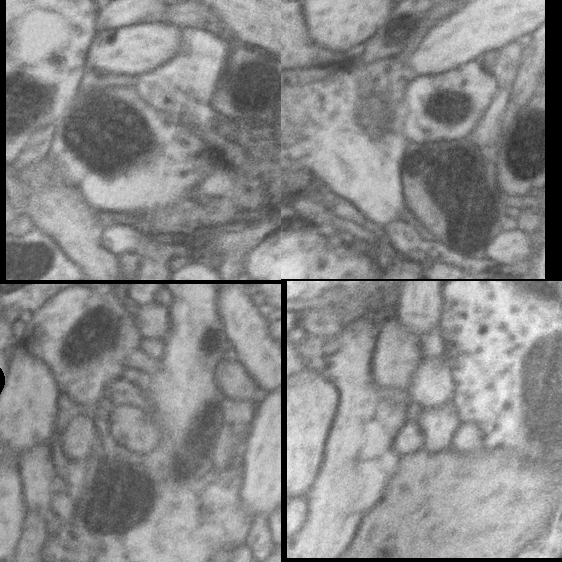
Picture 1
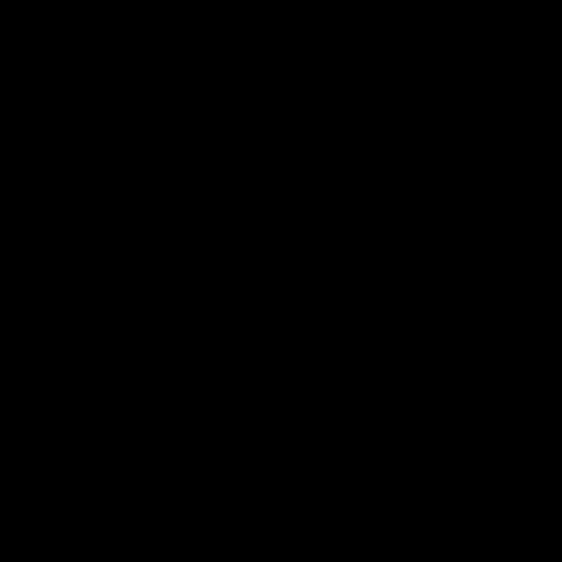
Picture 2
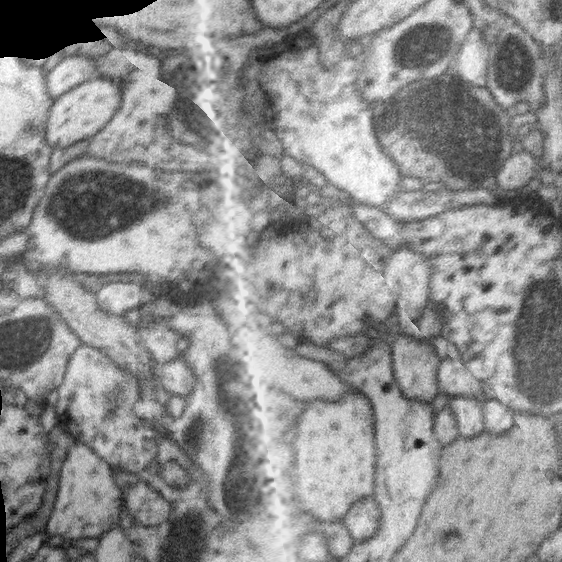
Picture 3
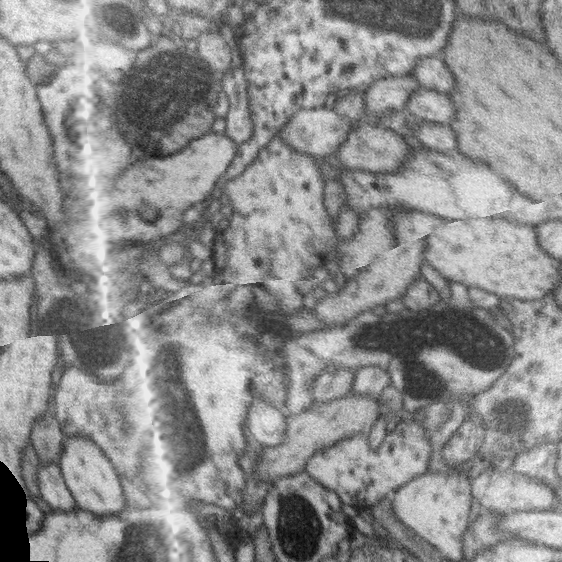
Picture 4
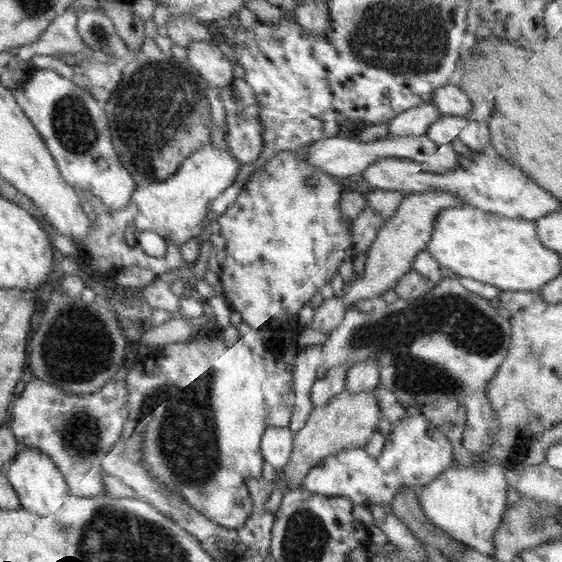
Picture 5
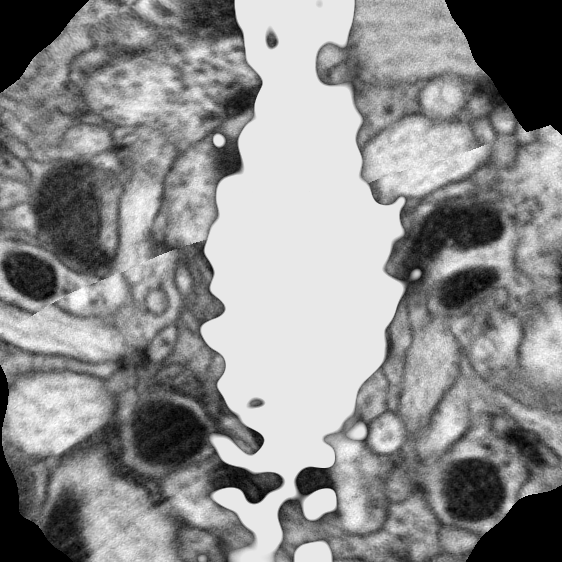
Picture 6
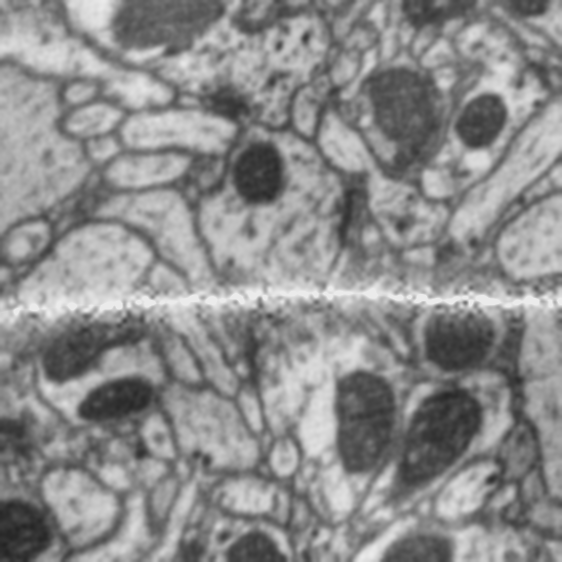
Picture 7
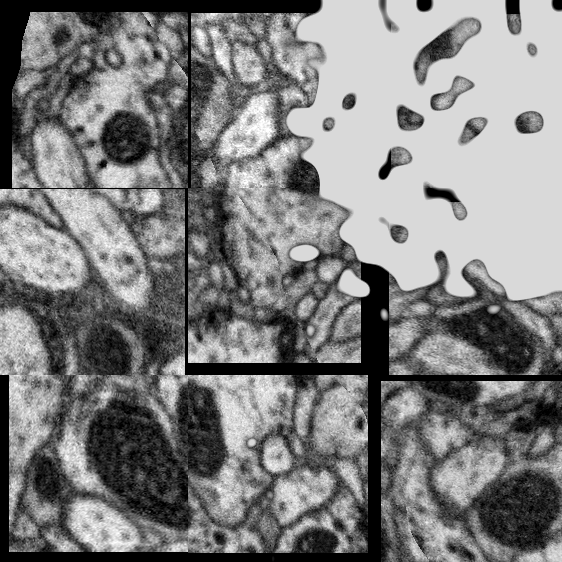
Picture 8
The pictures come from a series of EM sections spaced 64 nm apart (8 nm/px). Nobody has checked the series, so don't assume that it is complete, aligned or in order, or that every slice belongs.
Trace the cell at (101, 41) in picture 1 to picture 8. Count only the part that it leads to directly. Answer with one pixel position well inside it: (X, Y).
(112, 539)

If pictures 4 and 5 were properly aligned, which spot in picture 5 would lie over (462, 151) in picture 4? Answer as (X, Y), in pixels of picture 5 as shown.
(491, 146)

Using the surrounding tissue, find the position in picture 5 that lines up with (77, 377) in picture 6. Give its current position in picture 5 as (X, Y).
(37, 231)

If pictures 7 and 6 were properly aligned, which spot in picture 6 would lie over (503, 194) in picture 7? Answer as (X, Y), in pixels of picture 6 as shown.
(78, 345)

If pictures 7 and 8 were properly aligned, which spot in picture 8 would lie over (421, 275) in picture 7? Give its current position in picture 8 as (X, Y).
(157, 288)

